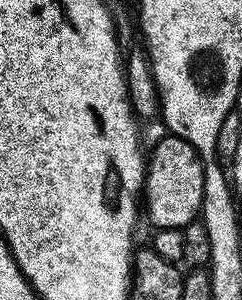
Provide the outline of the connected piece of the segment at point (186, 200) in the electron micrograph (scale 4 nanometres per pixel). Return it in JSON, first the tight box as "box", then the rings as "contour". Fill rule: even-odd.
{"box":[142,133,204,229],"contour":[[[168,133],[158,140],[147,156],[147,175],[142,192],[143,202],[148,202],[148,215],[153,228],[178,227],[183,229],[187,223],[199,216],[204,200],[204,160],[182,137]]]}

